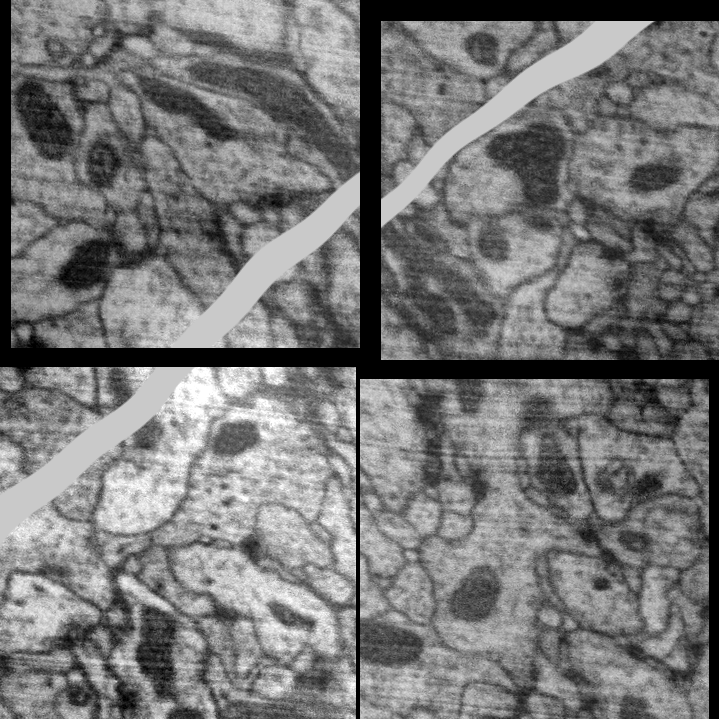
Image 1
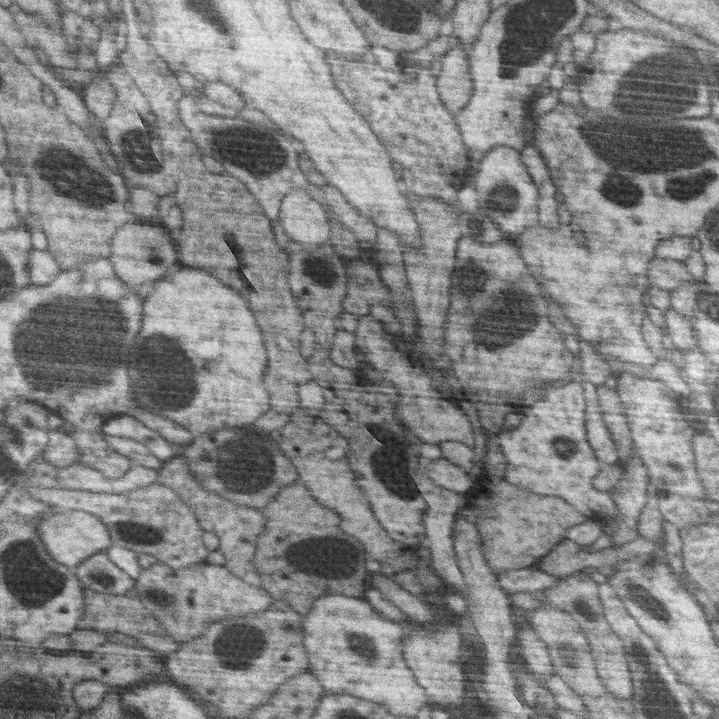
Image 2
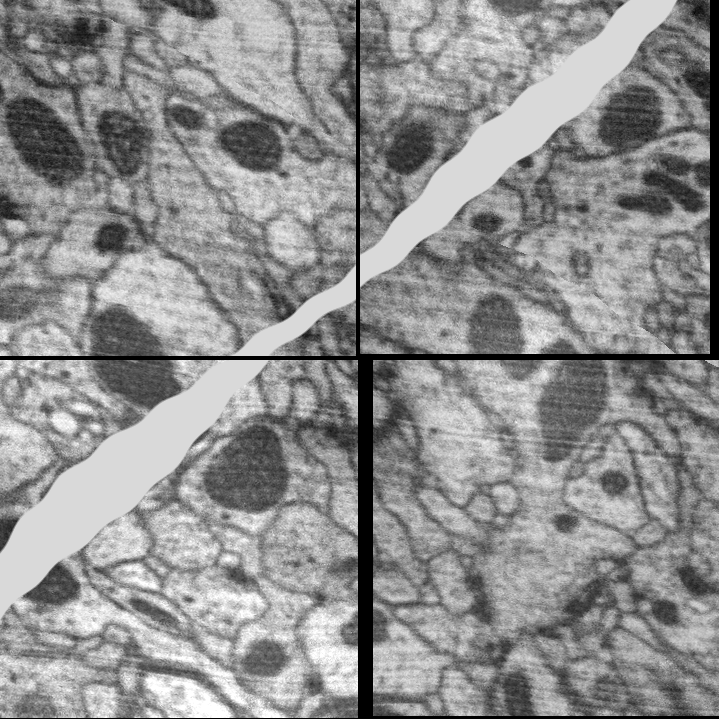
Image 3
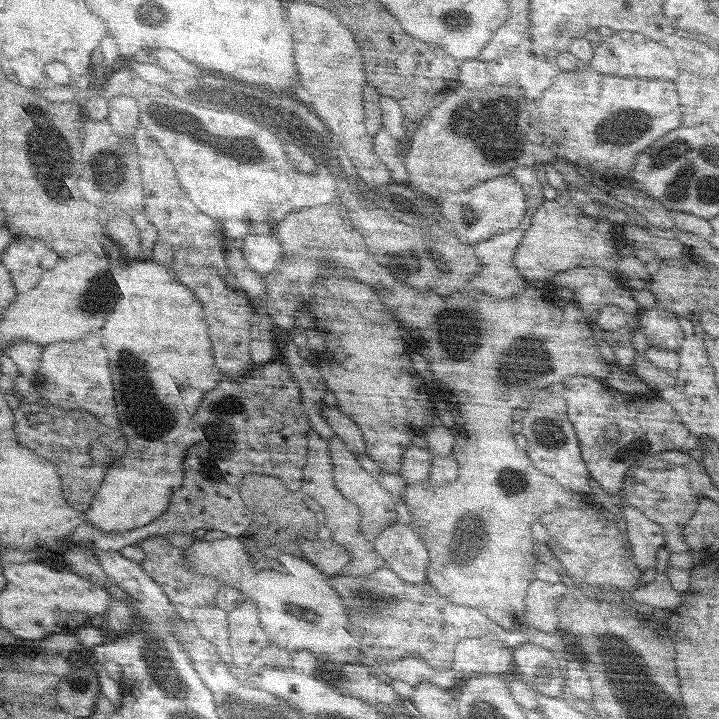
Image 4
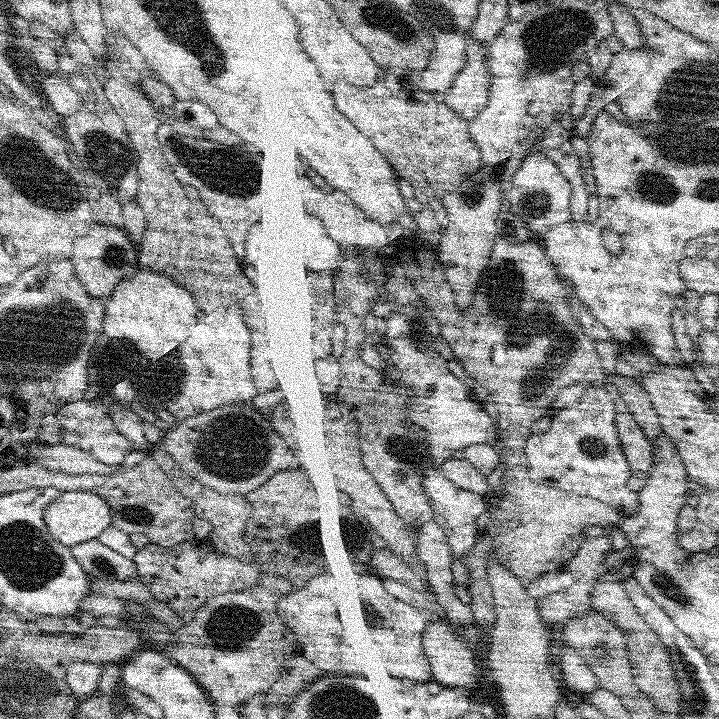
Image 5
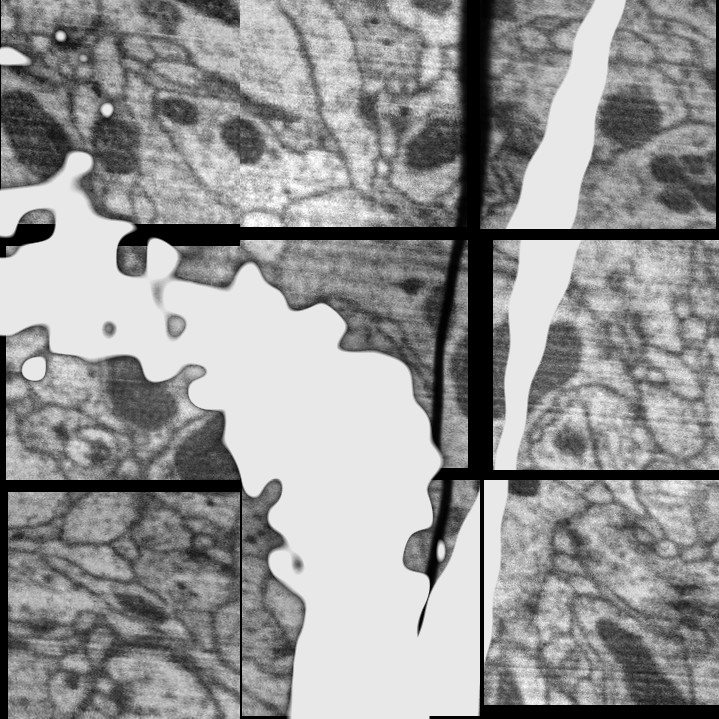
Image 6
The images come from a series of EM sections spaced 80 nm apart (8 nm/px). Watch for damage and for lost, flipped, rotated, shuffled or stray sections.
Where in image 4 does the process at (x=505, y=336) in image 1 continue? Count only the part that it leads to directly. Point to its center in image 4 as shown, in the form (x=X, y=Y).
(x=499, y=278)

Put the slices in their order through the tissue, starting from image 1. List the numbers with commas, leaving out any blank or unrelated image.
1, 4, 6, 3, 5, 2

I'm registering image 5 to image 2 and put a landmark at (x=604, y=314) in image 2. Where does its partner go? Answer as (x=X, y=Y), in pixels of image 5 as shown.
(x=630, y=316)

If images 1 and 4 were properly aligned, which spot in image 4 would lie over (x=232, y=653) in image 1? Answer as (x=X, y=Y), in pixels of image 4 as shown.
(x=232, y=643)

